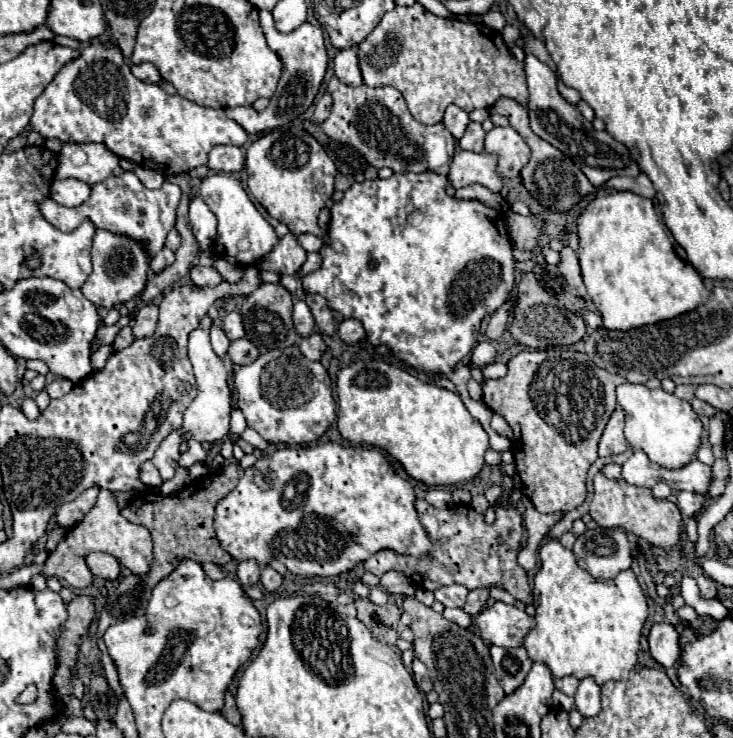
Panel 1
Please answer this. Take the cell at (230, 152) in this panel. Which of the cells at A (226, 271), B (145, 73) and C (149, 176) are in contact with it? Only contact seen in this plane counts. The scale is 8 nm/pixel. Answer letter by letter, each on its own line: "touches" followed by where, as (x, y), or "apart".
A: apart
B: apart
C: apart

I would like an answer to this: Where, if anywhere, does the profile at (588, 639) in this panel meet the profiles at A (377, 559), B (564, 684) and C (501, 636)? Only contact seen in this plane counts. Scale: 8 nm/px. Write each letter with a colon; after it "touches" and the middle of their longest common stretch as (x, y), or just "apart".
A: touches (532, 596)
B: touches (568, 675)
C: touches (528, 631)

